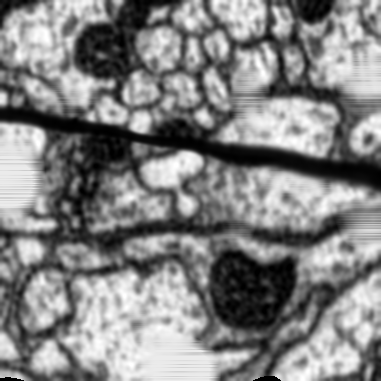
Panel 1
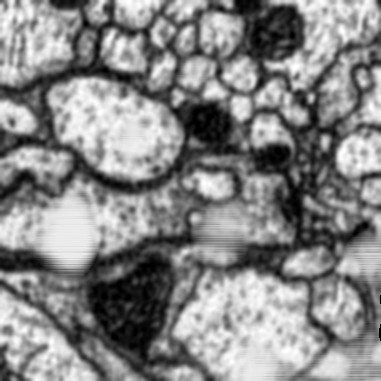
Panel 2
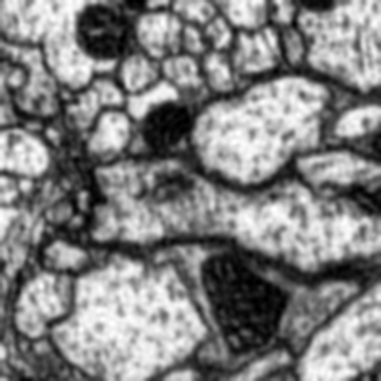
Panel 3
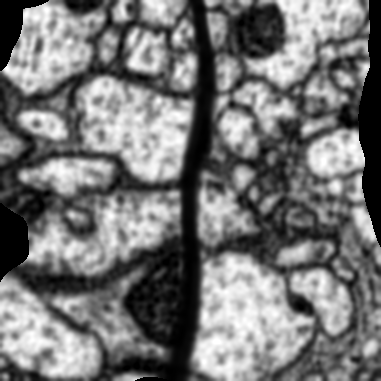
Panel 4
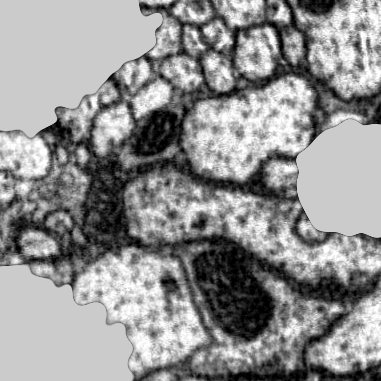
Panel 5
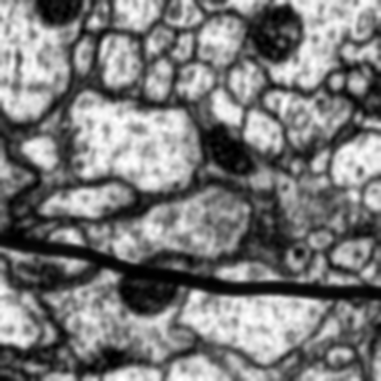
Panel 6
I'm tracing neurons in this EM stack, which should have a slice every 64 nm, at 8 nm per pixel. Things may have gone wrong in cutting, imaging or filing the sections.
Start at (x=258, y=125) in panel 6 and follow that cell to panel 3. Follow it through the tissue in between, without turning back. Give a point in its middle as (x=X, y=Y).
(x=110, y=138)

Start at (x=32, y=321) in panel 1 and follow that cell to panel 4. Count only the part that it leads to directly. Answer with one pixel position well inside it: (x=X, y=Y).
(x=316, y=287)

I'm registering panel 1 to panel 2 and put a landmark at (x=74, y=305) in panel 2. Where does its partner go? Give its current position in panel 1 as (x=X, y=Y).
(x=308, y=285)

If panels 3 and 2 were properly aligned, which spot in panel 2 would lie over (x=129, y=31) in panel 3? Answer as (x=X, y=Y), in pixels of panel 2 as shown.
(x=251, y=31)

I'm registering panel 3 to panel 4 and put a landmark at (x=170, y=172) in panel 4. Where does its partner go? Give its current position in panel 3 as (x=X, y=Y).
(x=231, y=172)

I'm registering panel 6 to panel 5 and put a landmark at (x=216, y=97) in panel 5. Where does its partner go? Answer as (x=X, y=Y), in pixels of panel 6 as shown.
(x=161, y=107)

